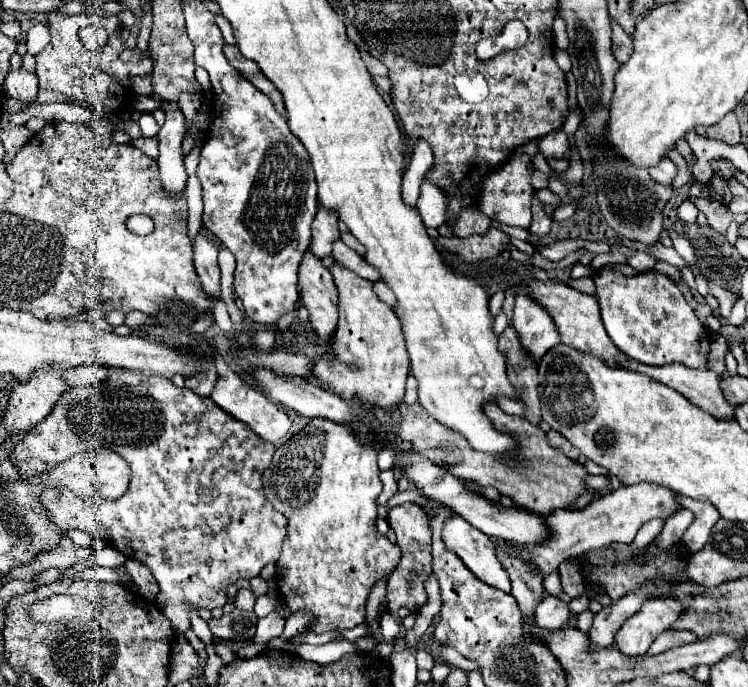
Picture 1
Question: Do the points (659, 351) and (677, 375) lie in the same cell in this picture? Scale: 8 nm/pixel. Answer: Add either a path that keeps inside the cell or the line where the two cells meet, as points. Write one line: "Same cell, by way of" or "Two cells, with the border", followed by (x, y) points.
Two cells, with the border (623, 355), (629, 356), (632, 360), (637, 360), (642, 364), (652, 366), (667, 366), (668, 364), (678, 363), (696, 370), (708, 369)

